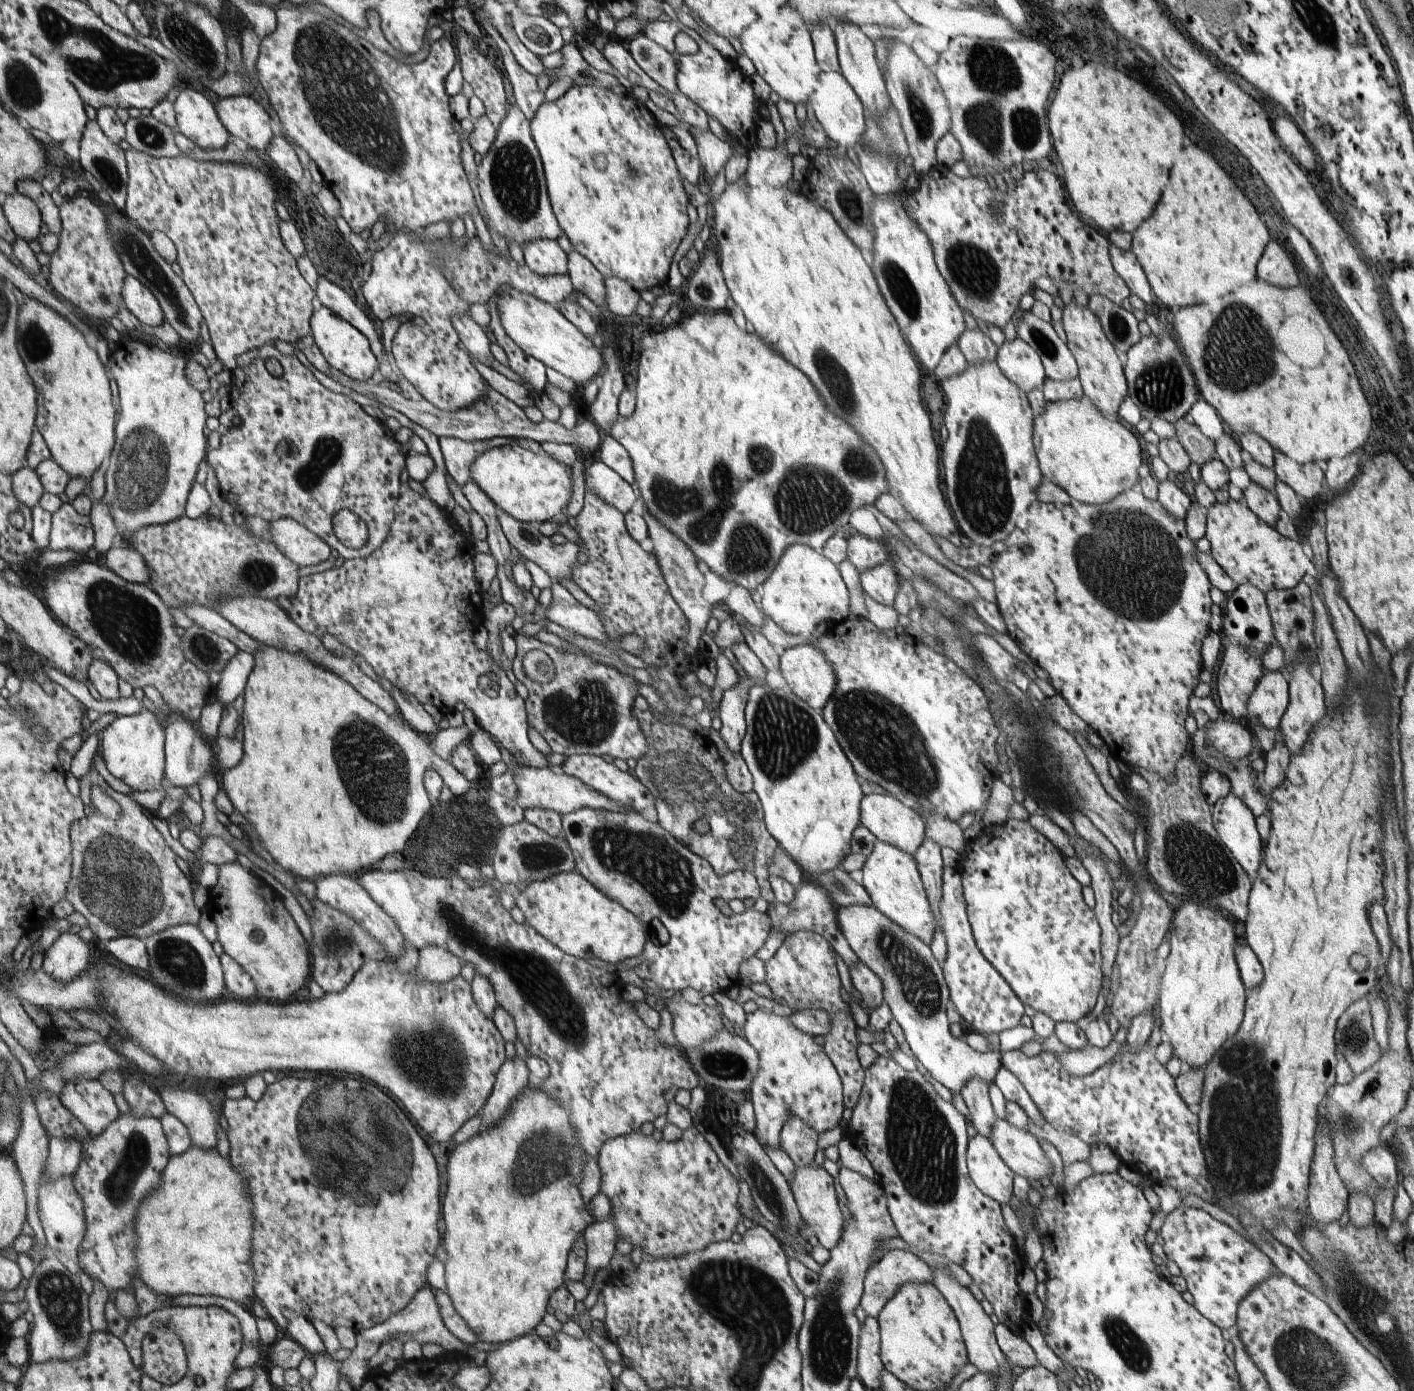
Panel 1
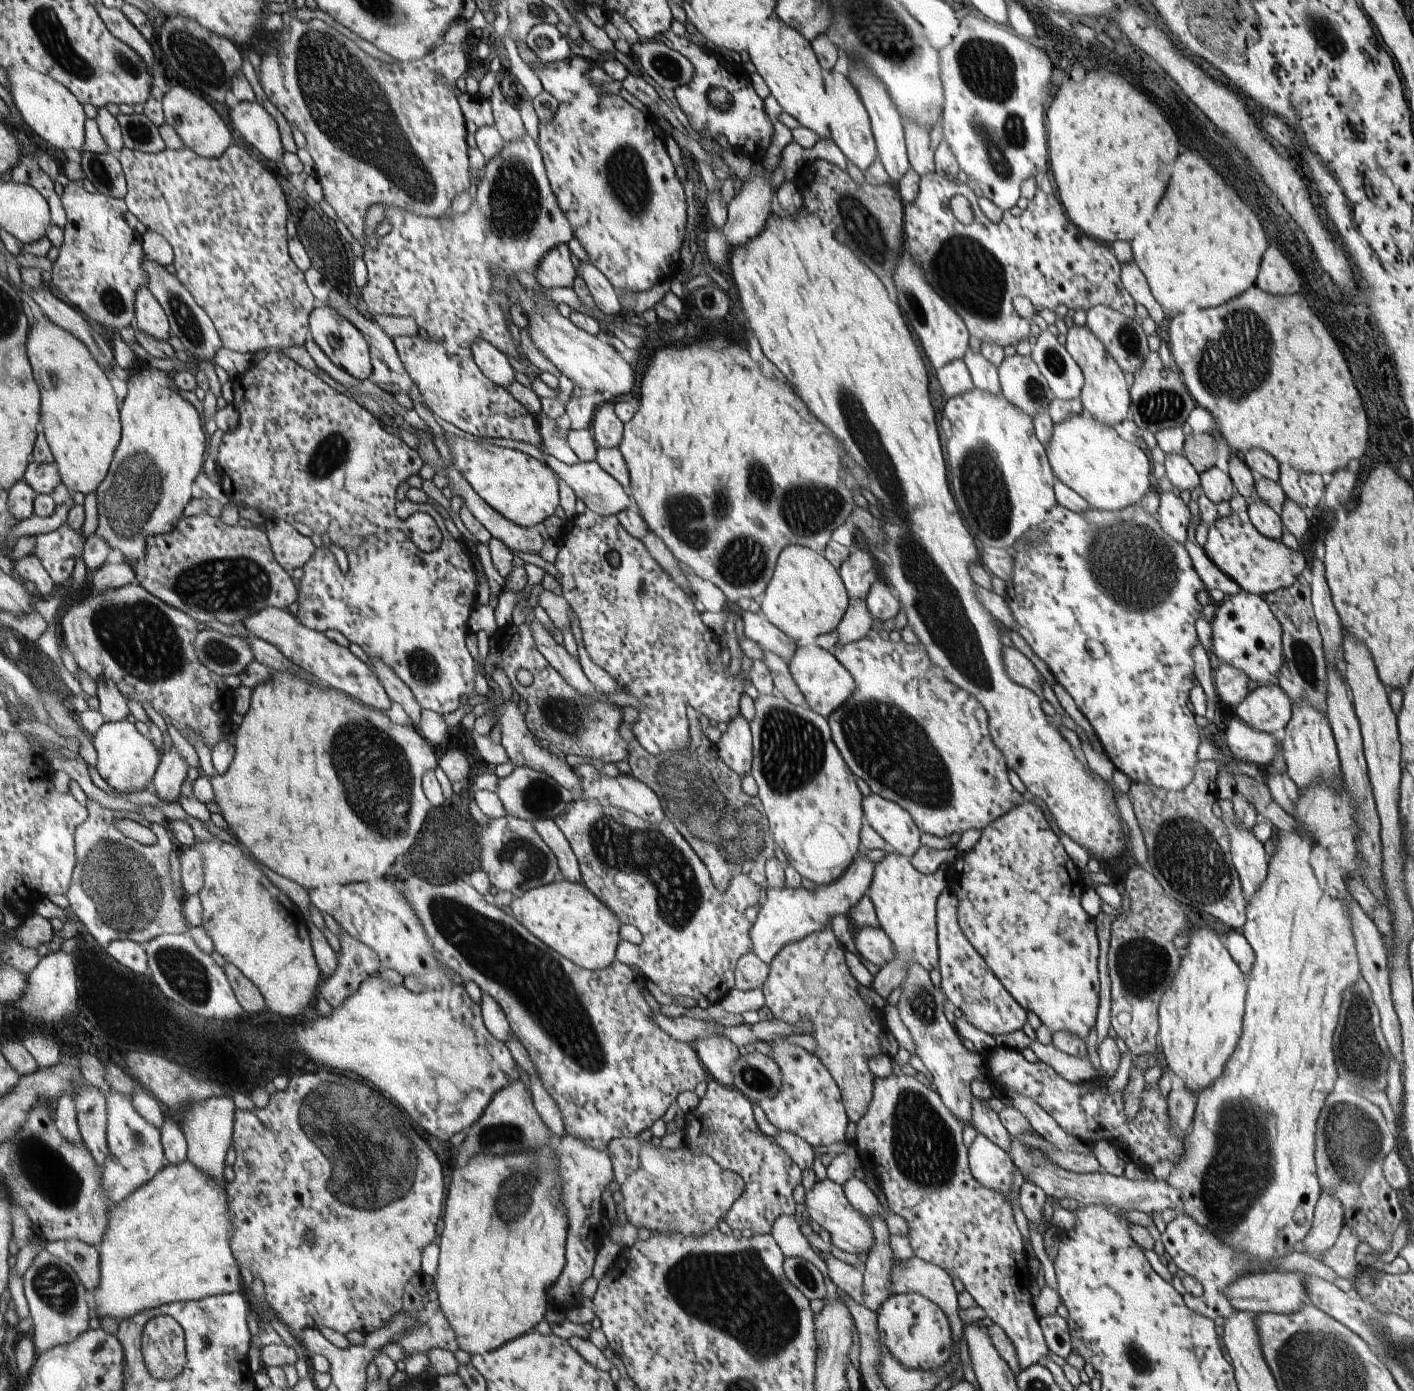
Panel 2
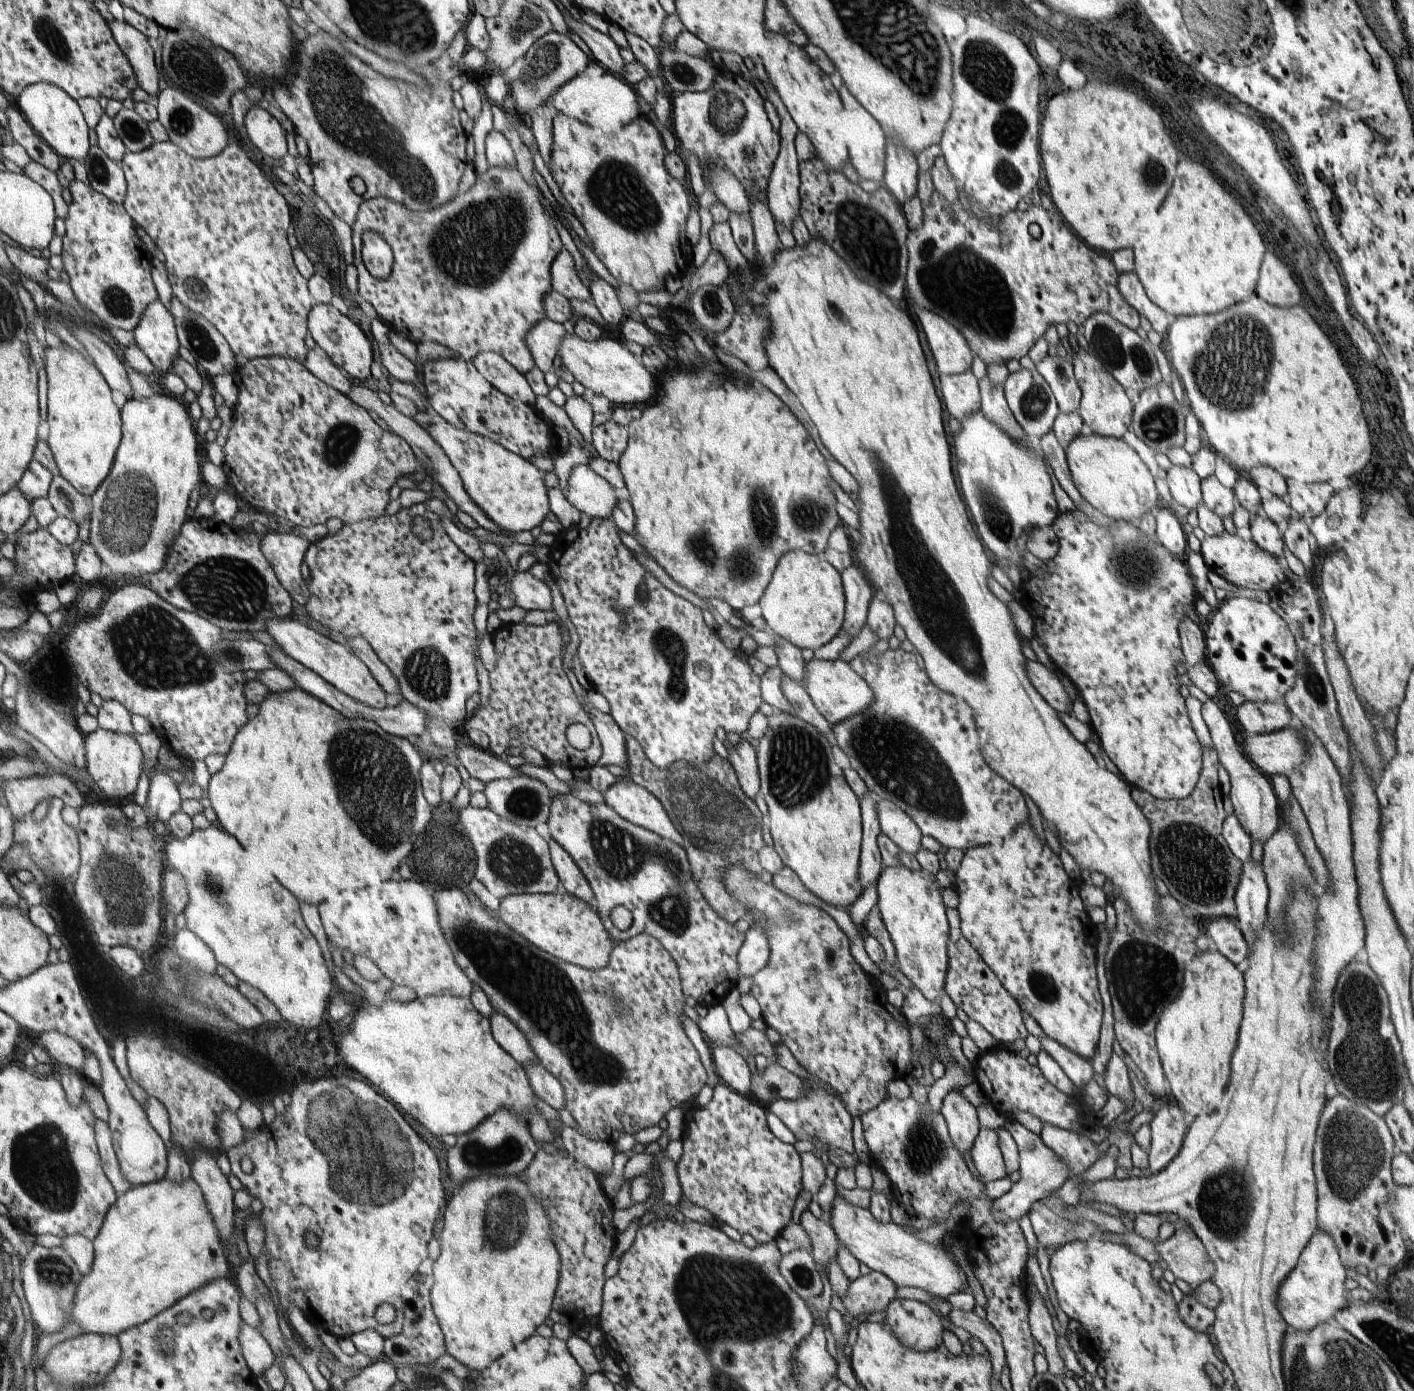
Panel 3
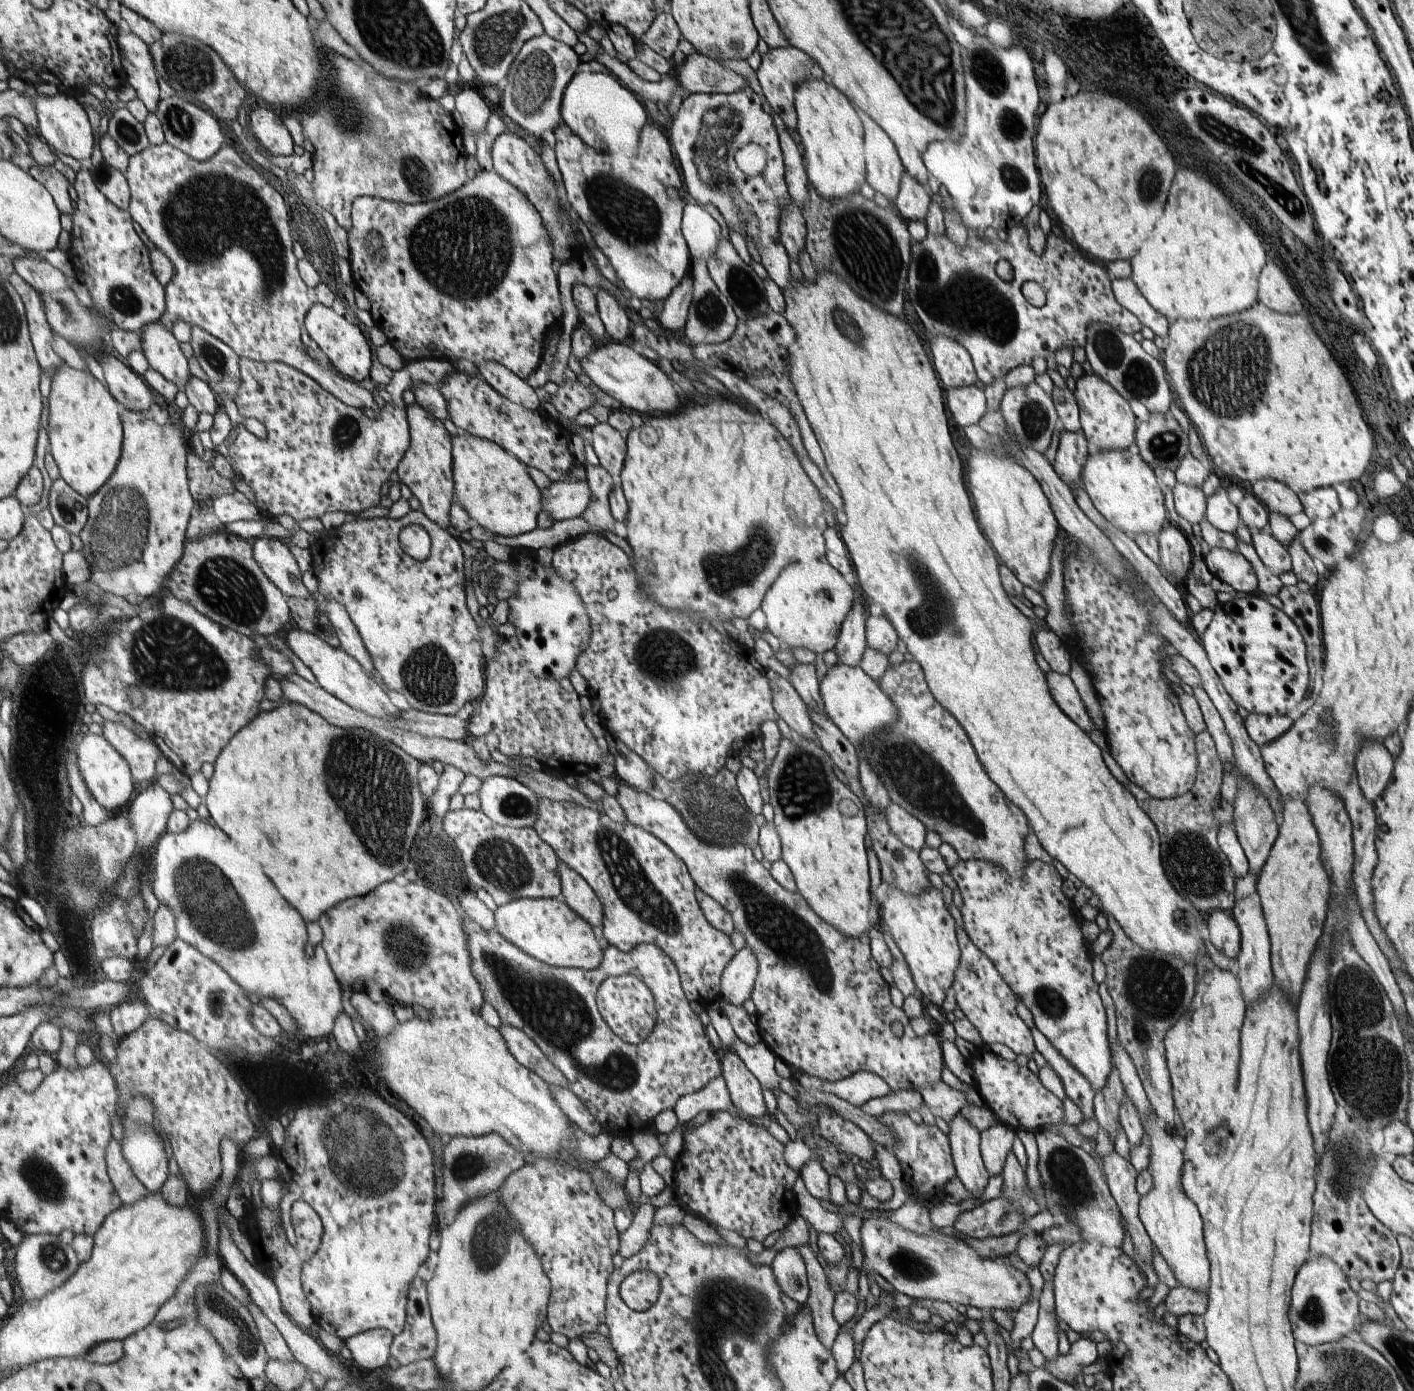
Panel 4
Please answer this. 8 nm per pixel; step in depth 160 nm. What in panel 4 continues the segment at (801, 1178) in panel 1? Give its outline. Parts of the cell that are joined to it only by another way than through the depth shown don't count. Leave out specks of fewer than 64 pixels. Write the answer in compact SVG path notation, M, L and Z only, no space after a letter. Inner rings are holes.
M870 1217L861 1225L863 1271L877 1273L894 1290L915 1299L962 1304L980 1310L1013 1309L1017 1312L1031 1296L1024 1271L1017 1270L1006 1257L980 1257L968 1243L943 1242L933 1235L910 1232L885 1217Z

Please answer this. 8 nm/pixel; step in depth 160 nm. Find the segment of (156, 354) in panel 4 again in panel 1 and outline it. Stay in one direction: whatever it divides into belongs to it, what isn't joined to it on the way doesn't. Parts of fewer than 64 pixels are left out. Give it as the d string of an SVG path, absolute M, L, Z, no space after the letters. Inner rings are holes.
M128 274L122 289L122 299L125 307L142 324L156 327L164 323L164 313L152 291Z

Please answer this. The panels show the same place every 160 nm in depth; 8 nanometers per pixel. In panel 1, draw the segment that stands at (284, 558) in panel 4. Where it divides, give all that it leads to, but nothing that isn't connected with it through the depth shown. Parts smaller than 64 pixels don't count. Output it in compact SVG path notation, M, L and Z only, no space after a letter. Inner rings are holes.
M284 517L271 523L272 542L298 566L311 566L330 558L330 545L295 518Z

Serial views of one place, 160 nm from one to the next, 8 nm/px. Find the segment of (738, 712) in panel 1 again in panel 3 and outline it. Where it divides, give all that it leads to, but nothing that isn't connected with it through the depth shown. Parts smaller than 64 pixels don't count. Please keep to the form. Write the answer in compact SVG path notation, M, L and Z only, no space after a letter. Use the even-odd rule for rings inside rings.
M744 737L741 738L738 745L732 748L728 751L728 756L729 762L733 764L734 771L737 774L738 784L748 798L756 798L761 789L757 754L752 744Z

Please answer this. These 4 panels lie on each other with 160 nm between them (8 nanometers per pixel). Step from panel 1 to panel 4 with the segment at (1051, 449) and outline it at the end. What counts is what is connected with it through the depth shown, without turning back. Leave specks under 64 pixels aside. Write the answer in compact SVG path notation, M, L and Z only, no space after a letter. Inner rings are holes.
M1102 450L1088 454L1082 466L1082 486L1092 504L1102 517L1130 538L1135 534L1153 532L1158 534L1168 524L1164 495L1160 480L1153 468L1139 454L1130 450Z

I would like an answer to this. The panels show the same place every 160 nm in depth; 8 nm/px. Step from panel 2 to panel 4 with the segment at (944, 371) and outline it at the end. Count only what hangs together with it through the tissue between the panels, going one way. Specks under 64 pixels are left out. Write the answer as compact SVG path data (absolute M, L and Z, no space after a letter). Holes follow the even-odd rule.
M975 384L974 386L960 386L960 388L948 387L946 404L957 426L962 428L979 425L982 416L987 412L985 393Z

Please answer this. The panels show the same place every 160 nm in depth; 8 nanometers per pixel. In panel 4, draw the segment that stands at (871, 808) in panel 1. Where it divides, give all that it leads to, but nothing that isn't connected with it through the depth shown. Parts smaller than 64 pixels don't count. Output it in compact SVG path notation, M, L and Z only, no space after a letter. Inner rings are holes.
M893 802L884 812L890 831L906 847L920 853L925 848L925 837L927 836L924 824Z

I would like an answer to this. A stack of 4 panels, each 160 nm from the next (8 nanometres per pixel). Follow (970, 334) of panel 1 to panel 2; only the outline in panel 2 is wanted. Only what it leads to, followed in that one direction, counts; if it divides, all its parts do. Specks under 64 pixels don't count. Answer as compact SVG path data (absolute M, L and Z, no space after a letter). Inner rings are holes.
M969 347L968 352L964 354L963 362L970 372L974 387L982 392L996 394L996 396L1003 395L997 368L992 362L988 362L981 352L974 352Z

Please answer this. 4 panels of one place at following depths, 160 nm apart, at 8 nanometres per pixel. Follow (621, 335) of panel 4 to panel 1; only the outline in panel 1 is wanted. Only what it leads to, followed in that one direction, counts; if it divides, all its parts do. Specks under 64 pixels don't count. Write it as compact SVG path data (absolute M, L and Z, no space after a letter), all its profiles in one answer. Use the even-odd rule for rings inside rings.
M572 249L567 254L567 270L577 291L586 295L598 308L605 305L604 278L589 258Z

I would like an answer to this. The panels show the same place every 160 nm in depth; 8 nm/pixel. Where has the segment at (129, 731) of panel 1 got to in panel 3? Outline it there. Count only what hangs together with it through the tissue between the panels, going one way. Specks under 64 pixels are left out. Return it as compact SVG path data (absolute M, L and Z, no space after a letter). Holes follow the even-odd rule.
M102 728L85 736L85 762L87 773L96 782L106 801L122 800L132 796L142 774L142 750L130 734L108 732Z

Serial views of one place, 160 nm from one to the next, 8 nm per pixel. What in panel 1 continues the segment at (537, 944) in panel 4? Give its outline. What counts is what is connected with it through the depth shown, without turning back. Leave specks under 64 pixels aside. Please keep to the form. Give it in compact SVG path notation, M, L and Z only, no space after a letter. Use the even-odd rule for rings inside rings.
M576 870L556 874L542 882L530 882L516 896L516 907L523 912L526 923L534 927L534 930L537 930L538 934L544 936L549 942L554 943L554 946L560 948L564 954L572 954L576 958L586 958L587 961L598 958L604 962L617 964L628 958L641 955L649 940L647 931L640 926L640 920L636 916L622 907L620 903L614 902L614 899L602 894L602 891L593 886Z

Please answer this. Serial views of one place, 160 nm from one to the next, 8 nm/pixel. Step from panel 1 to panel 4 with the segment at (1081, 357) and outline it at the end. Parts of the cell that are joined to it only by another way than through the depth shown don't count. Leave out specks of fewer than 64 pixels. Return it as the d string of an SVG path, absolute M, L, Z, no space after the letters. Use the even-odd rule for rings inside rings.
M1086 374L1076 380L1073 393L1078 404L1081 432L1087 440L1088 453L1096 454L1102 450L1126 450L1135 442L1138 420L1126 402L1108 382L1098 374Z

